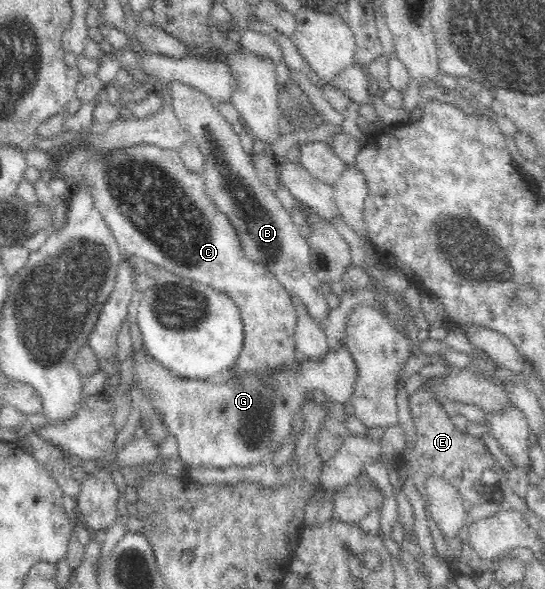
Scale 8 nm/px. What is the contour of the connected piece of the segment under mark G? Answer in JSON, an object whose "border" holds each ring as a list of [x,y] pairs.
{"border":[[[142,344],[132,351],[133,386],[143,395],[143,406],[154,411],[164,423],[167,436],[175,436],[178,440],[180,459],[186,467],[207,467],[207,469],[227,470],[229,467],[257,467],[263,461],[281,451],[283,445],[289,443],[293,435],[293,427],[307,401],[312,401],[315,393],[322,392],[330,400],[345,403],[351,399],[355,385],[356,367],[353,358],[345,347],[329,351],[318,360],[310,360],[298,355],[294,364],[277,368],[272,372],[253,372],[233,376],[227,383],[203,383],[195,379],[181,379],[163,367]]]}

